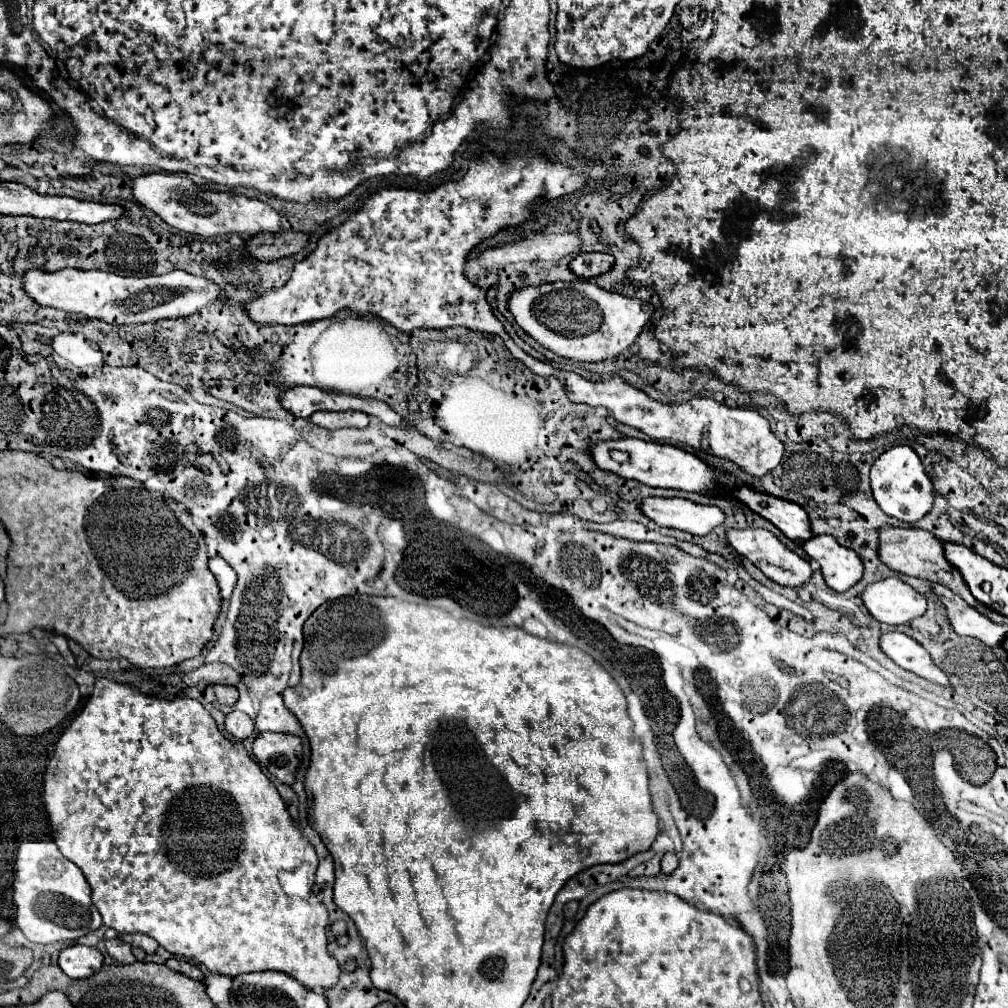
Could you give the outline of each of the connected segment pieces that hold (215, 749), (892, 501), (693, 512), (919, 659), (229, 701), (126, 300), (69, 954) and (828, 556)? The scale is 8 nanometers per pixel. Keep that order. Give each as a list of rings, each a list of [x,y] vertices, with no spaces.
[[[97,678],[95,690],[89,696],[81,714],[69,724],[63,736],[55,744],[51,764],[45,772],[43,800],[49,822],[53,828],[53,840],[61,854],[77,864],[93,888],[93,904],[103,916],[107,928],[115,928],[119,934],[143,932],[159,942],[175,958],[185,958],[203,964],[215,974],[239,976],[247,972],[275,970],[293,976],[305,988],[331,988],[339,982],[339,964],[327,952],[325,926],[329,926],[329,916],[325,906],[317,900],[311,890],[311,872],[317,864],[315,848],[309,840],[295,828],[275,784],[263,774],[261,766],[249,756],[245,746],[237,740],[227,740],[211,714],[201,702],[191,698],[161,700],[139,692],[133,684],[119,684],[111,678]]]
[[[893,446],[885,450],[871,466],[871,490],[879,508],[893,518],[903,522],[921,520],[933,506],[935,488],[929,476],[923,472],[923,464],[911,446]]]
[[[645,498],[639,510],[657,526],[701,536],[709,534],[725,520],[725,514],[717,506],[695,504],[685,498]]]
[[[903,632],[881,634],[879,648],[901,668],[905,668],[925,680],[931,680],[935,684],[943,684],[943,686],[949,684],[949,678],[945,676],[943,670],[939,670],[933,664],[929,652],[917,640],[905,636]]]
[[[217,684],[217,686],[215,686],[215,696],[217,696],[217,700],[219,700],[221,704],[233,706],[233,704],[237,702],[237,698],[239,698],[239,692],[237,692],[235,686],[223,686],[223,684]]]
[[[65,268],[57,272],[45,270],[25,270],[23,290],[39,306],[51,306],[65,312],[85,314],[87,318],[97,318],[107,324],[143,324],[157,322],[163,318],[185,318],[203,306],[209,306],[223,292],[215,288],[207,278],[193,276],[185,270],[173,270],[163,276],[145,278],[123,278],[113,272],[103,270],[75,270]]]
[[[73,944],[59,954],[59,966],[71,978],[85,978],[103,966],[103,954],[97,948]]]
[[[813,536],[805,540],[803,550],[819,564],[827,586],[835,592],[845,592],[863,576],[863,564],[859,556],[851,548],[837,544],[833,536]]]

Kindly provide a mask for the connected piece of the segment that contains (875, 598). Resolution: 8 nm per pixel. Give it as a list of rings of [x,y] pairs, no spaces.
[[[895,576],[871,582],[863,590],[863,602],[875,620],[891,626],[905,624],[927,610],[925,598]]]

